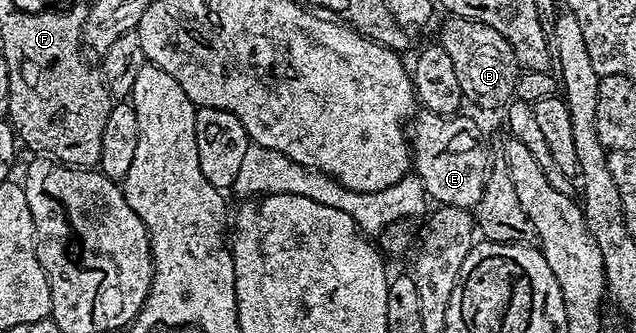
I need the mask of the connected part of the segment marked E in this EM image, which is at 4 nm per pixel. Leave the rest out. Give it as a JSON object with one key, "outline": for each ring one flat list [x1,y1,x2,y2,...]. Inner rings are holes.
{"outline":[[421,110,412,117,407,139,411,145,411,164,421,179,426,197,437,200,433,202,441,206,476,209,485,178,491,171,489,148,480,126,465,114,441,116]]}

